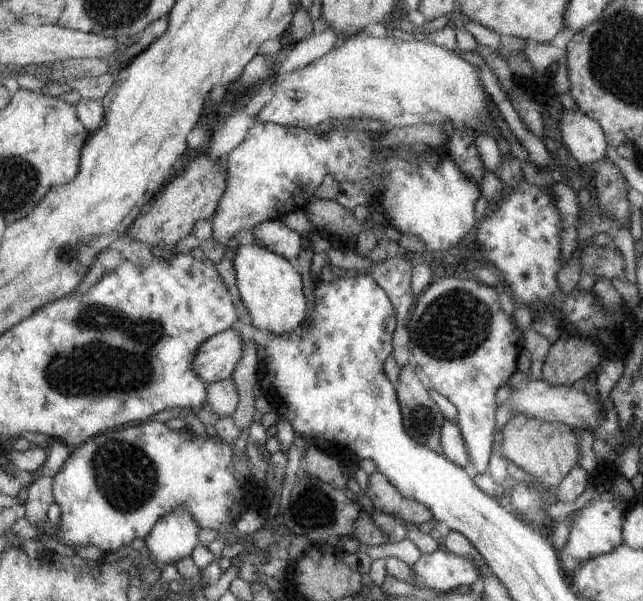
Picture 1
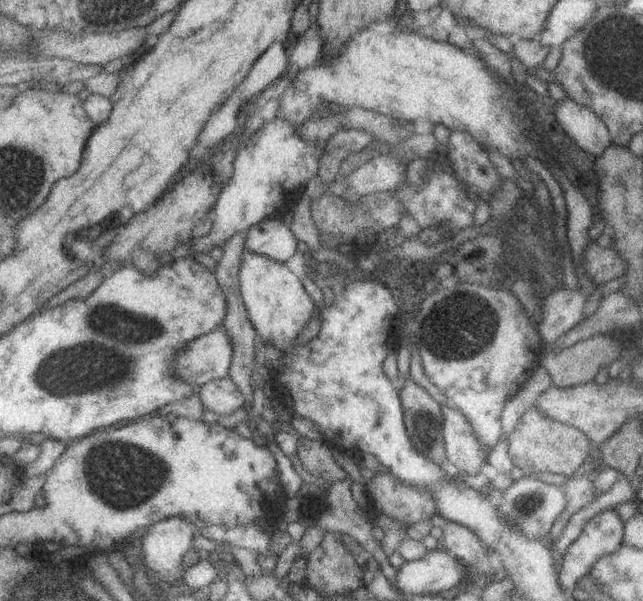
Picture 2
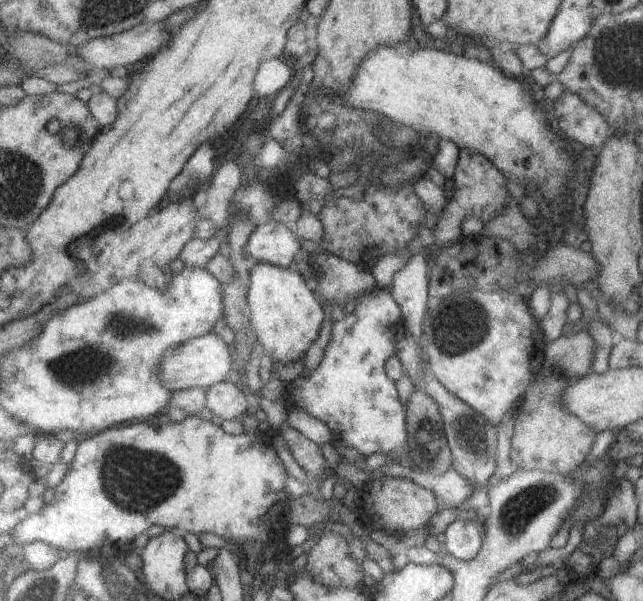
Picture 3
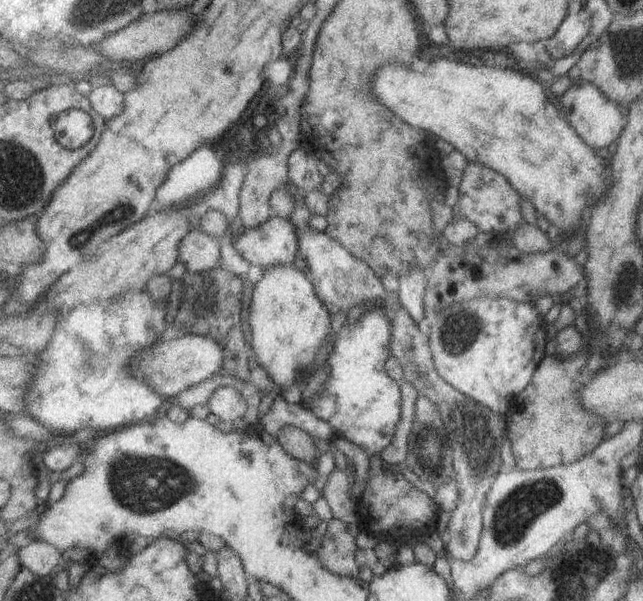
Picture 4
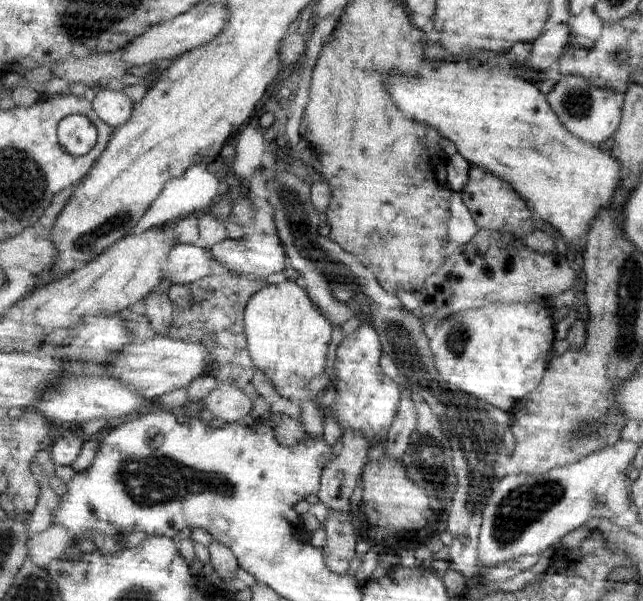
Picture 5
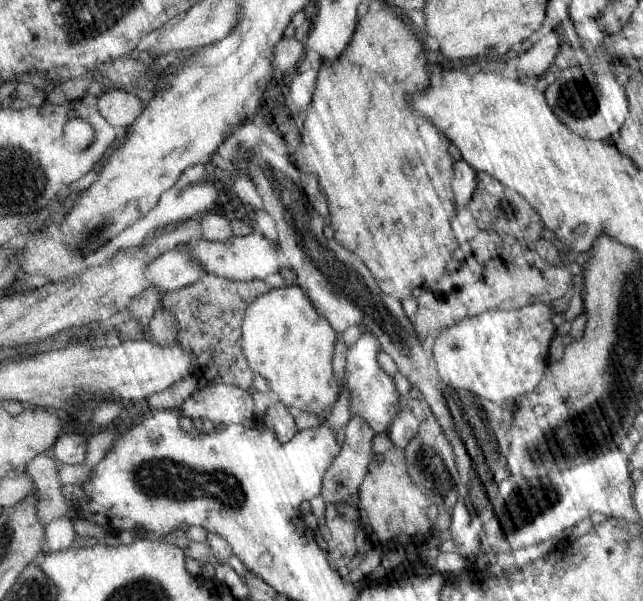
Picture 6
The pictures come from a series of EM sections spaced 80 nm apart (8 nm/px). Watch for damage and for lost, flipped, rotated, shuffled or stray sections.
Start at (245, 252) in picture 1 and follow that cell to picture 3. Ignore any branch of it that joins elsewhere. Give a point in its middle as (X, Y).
(287, 314)

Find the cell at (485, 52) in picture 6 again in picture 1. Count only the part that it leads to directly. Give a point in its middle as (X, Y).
(528, 0)

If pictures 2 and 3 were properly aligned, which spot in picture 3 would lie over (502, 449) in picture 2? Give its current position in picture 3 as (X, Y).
(501, 448)

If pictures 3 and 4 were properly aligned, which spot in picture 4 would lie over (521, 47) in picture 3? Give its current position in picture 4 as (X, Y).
(531, 46)

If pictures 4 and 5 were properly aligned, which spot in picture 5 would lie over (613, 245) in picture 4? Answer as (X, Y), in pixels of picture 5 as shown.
(612, 239)

